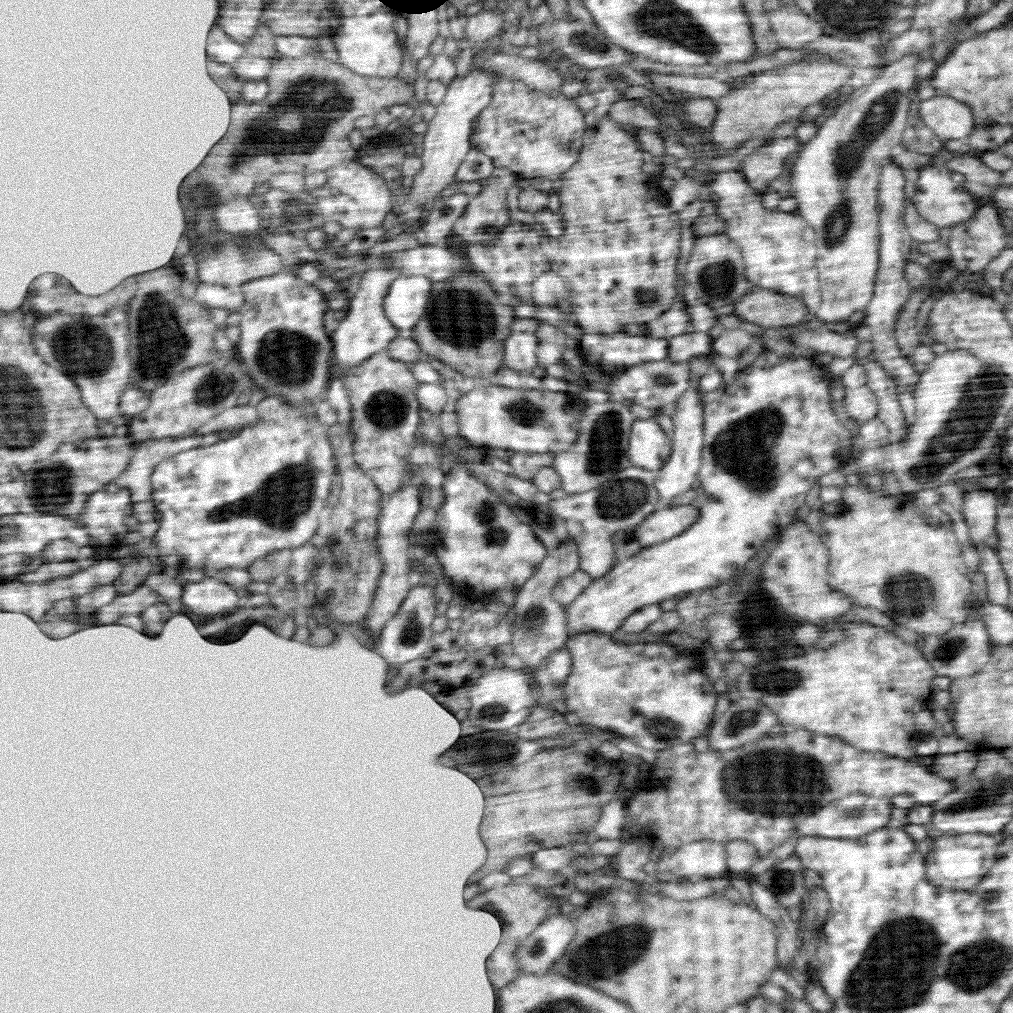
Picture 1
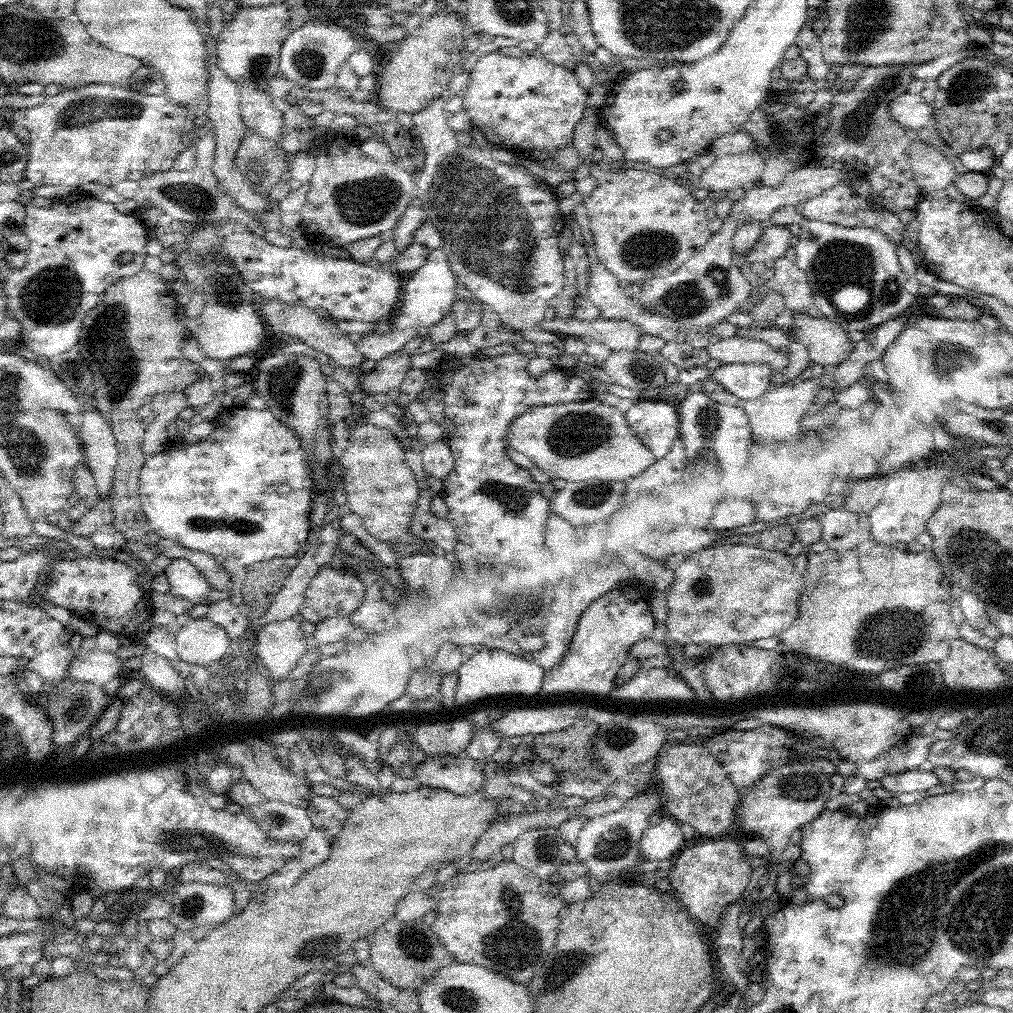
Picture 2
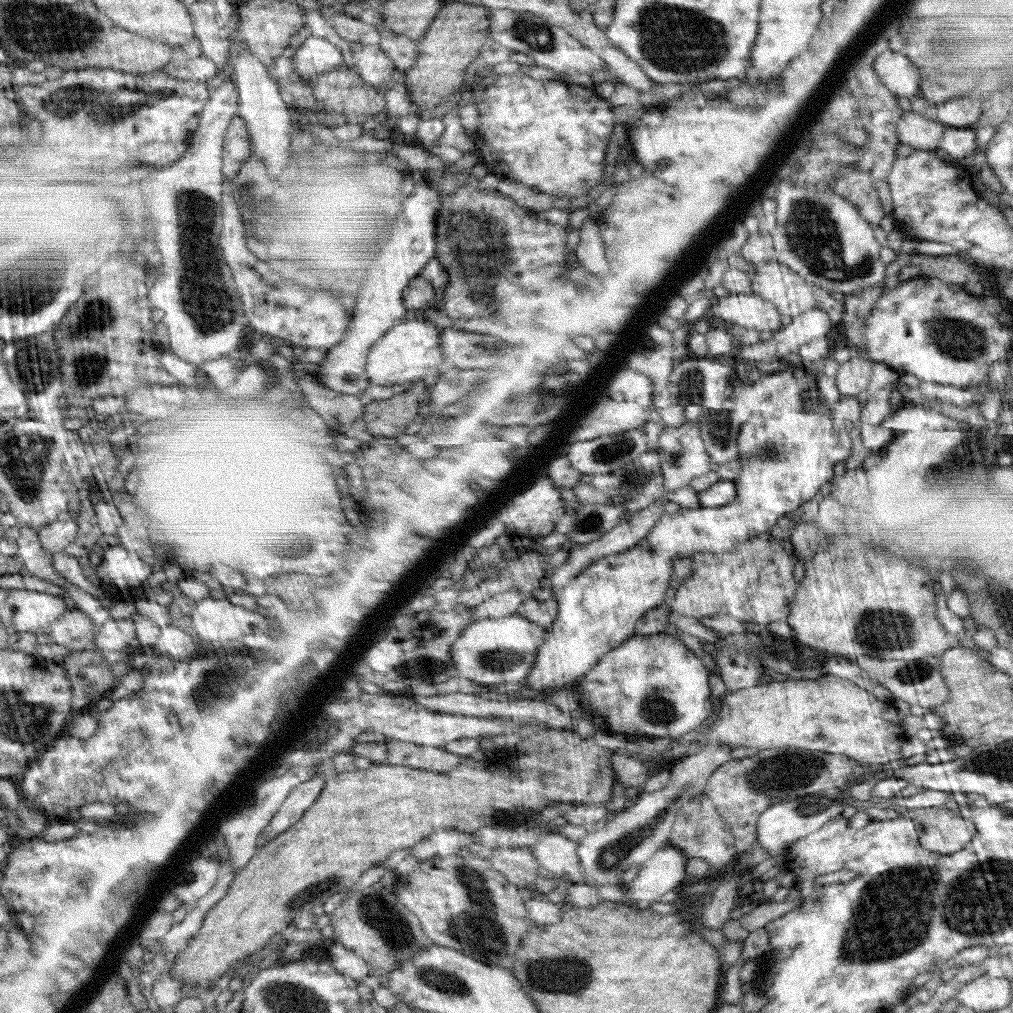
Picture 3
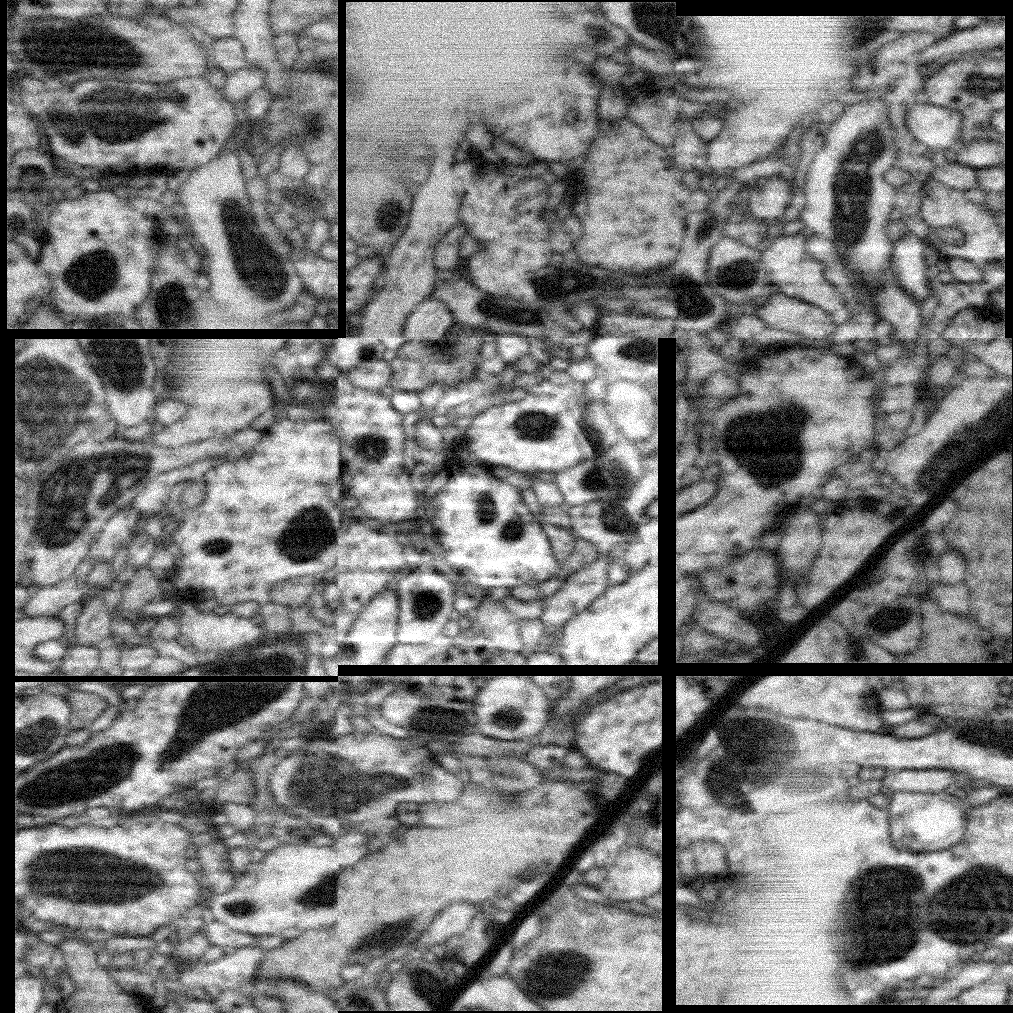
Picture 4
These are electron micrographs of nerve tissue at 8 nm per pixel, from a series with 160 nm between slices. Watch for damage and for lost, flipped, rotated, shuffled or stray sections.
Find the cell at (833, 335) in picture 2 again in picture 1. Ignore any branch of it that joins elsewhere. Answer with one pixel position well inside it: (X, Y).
(756, 305)

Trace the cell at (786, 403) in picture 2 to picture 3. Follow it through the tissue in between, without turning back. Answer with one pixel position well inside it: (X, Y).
(804, 330)

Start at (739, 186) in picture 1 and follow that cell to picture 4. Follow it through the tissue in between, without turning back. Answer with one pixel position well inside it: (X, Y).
(794, 275)

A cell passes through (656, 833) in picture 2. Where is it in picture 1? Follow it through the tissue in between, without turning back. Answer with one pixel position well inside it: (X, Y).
(707, 859)

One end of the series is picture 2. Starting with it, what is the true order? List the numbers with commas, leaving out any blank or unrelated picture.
2, 3, 4, 1

